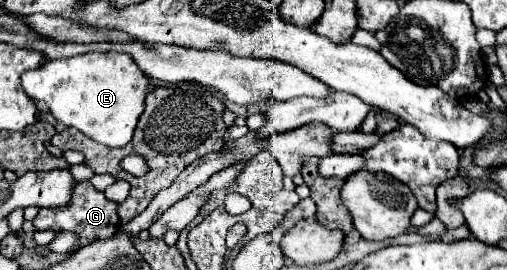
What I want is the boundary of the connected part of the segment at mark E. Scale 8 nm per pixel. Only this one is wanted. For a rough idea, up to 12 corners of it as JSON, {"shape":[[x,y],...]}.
{"shape":[[89,52],[25,72],[31,100],[111,148],[149,90],[135,60]]}

